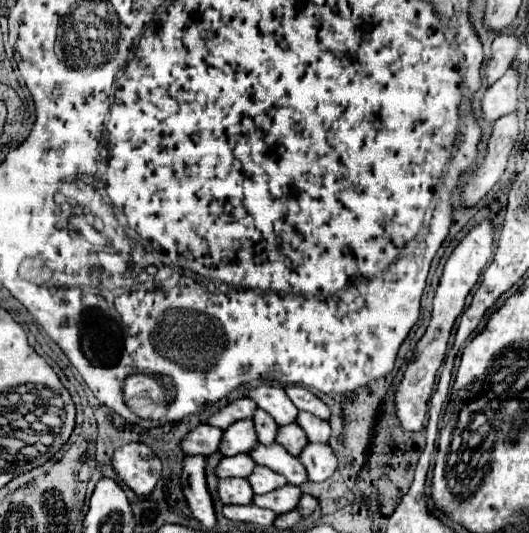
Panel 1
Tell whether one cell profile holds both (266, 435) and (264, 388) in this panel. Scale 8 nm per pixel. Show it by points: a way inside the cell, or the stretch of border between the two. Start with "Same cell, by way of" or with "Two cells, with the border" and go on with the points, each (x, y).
Two cells, with the border (258, 408), (261, 408), (263, 411), (269, 413), (269, 415), (271, 415), (271, 417), (273, 417), (273, 419), (275, 419), (275, 421), (280, 426)

